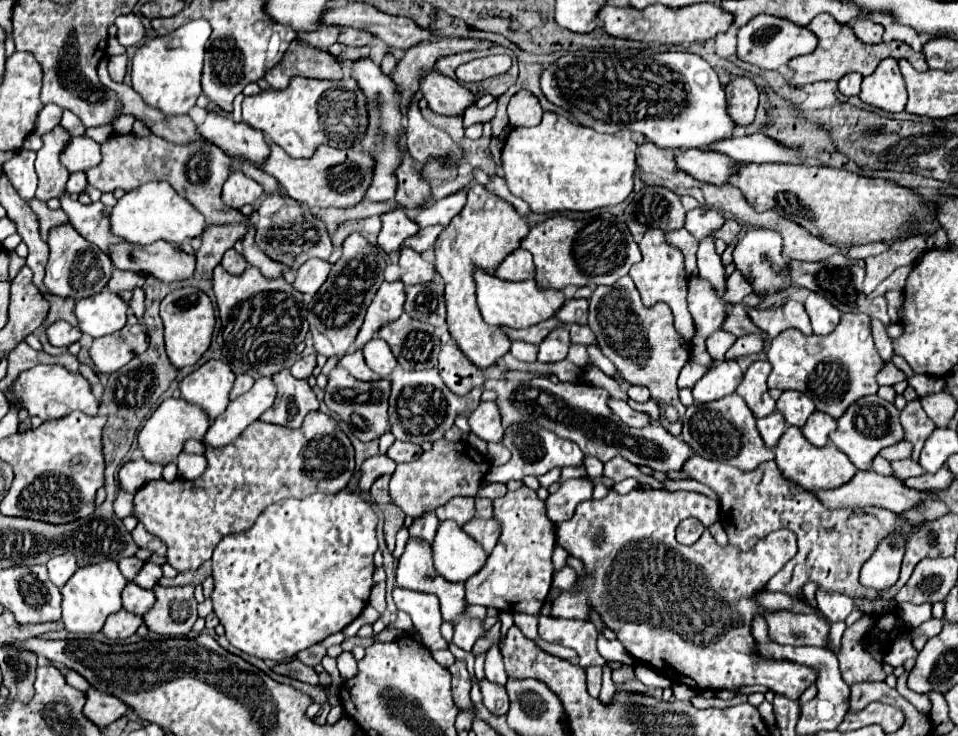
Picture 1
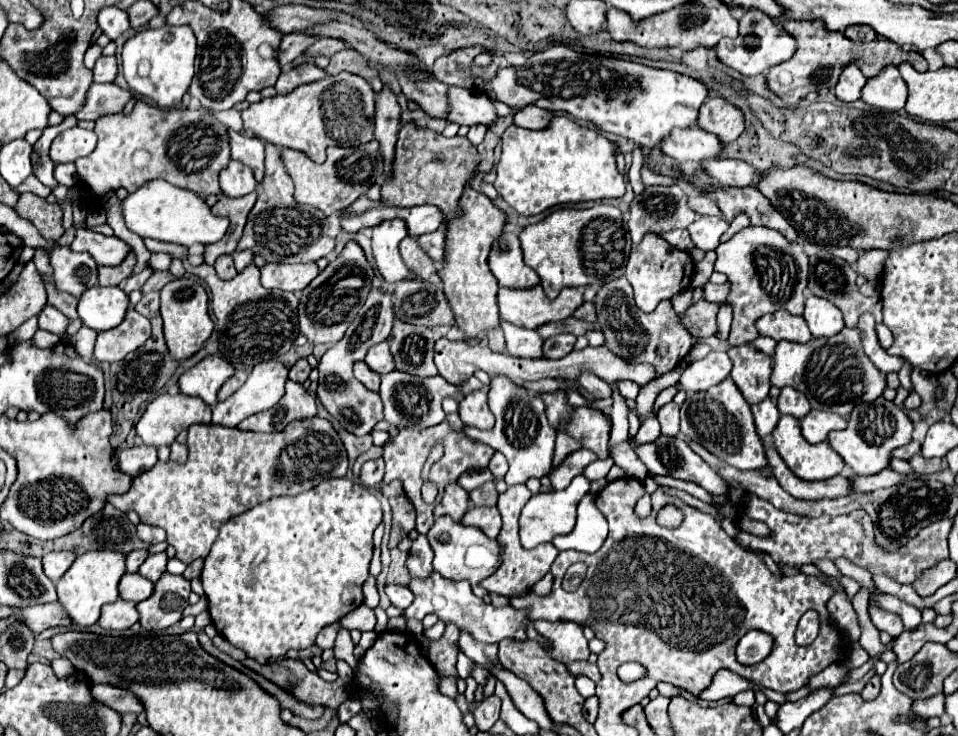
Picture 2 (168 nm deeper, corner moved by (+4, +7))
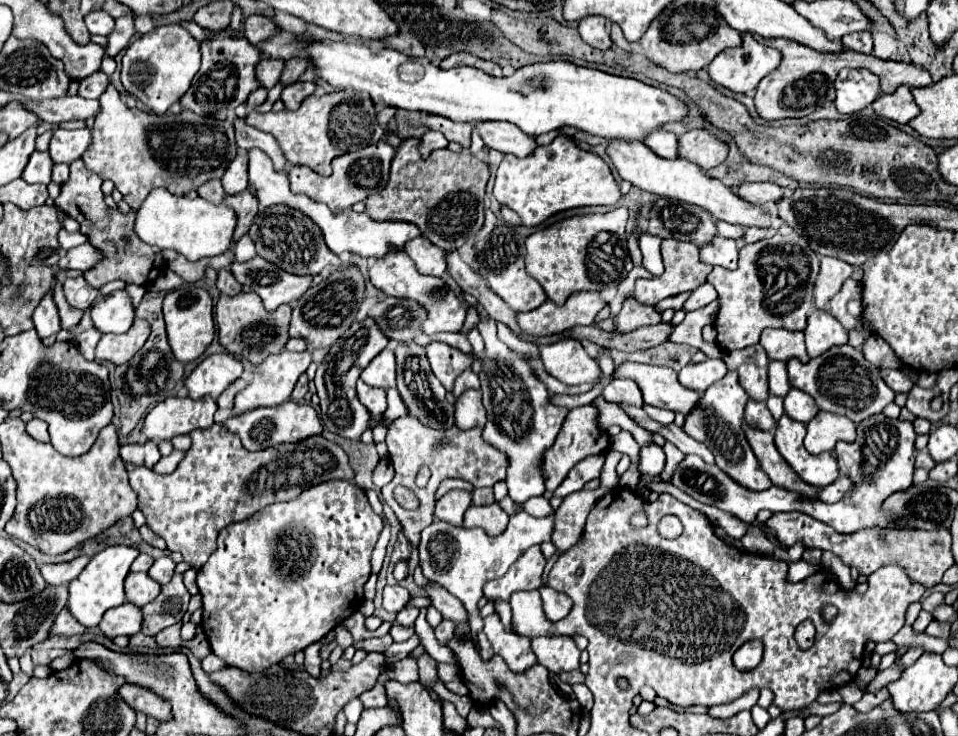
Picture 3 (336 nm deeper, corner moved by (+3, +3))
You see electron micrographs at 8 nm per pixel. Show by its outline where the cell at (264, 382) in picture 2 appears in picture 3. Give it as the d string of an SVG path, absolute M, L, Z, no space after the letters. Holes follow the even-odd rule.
M283 351L281 355L269 355L253 373L253 381L235 397L235 405L233 405L233 415L241 415L249 409L257 409L257 407L275 407L285 403L291 397L291 391L299 379L301 373L307 371L311 363L311 353L303 351L303 353L291 353L291 351Z

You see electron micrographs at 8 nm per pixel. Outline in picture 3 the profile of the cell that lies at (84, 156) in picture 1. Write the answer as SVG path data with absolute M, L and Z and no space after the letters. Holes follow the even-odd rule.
M55 129L51 145L49 145L49 155L53 159L53 163L73 163L75 159L79 159L91 145L91 131L85 129L75 129L75 131L67 131L67 129Z

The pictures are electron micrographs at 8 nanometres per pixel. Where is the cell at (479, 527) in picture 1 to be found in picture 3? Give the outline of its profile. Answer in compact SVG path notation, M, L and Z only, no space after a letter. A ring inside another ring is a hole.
M493 503L487 507L471 505L465 513L463 527L469 527L469 529L481 527L481 529L485 529L487 535L495 537L495 535L501 535L505 531L507 521L509 521L509 515L499 507L499 503Z

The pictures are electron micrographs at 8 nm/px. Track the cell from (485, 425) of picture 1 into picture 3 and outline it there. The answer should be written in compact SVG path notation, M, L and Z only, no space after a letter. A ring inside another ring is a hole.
M469 389L455 403L455 425L459 429L483 429L487 423L487 411L481 403L481 391Z

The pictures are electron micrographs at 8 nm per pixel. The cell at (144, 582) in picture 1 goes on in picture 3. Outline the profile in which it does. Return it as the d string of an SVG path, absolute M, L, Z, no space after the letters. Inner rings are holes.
M159 557L149 569L149 577L155 579L159 585L165 585L171 581L173 569L175 569L175 563L171 557Z

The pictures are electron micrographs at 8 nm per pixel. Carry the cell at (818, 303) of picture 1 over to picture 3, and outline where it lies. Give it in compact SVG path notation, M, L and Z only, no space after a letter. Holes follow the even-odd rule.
M815 309L807 319L805 343L809 357L817 357L833 345L847 343L847 329L827 309Z

